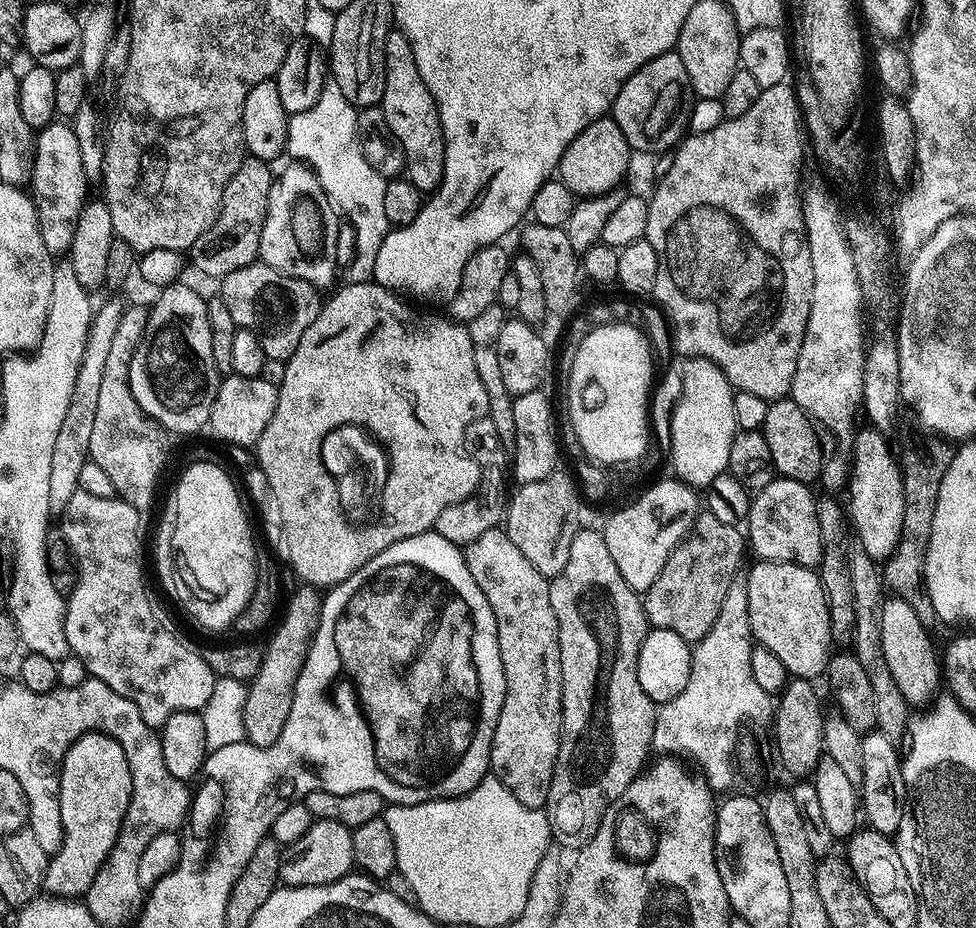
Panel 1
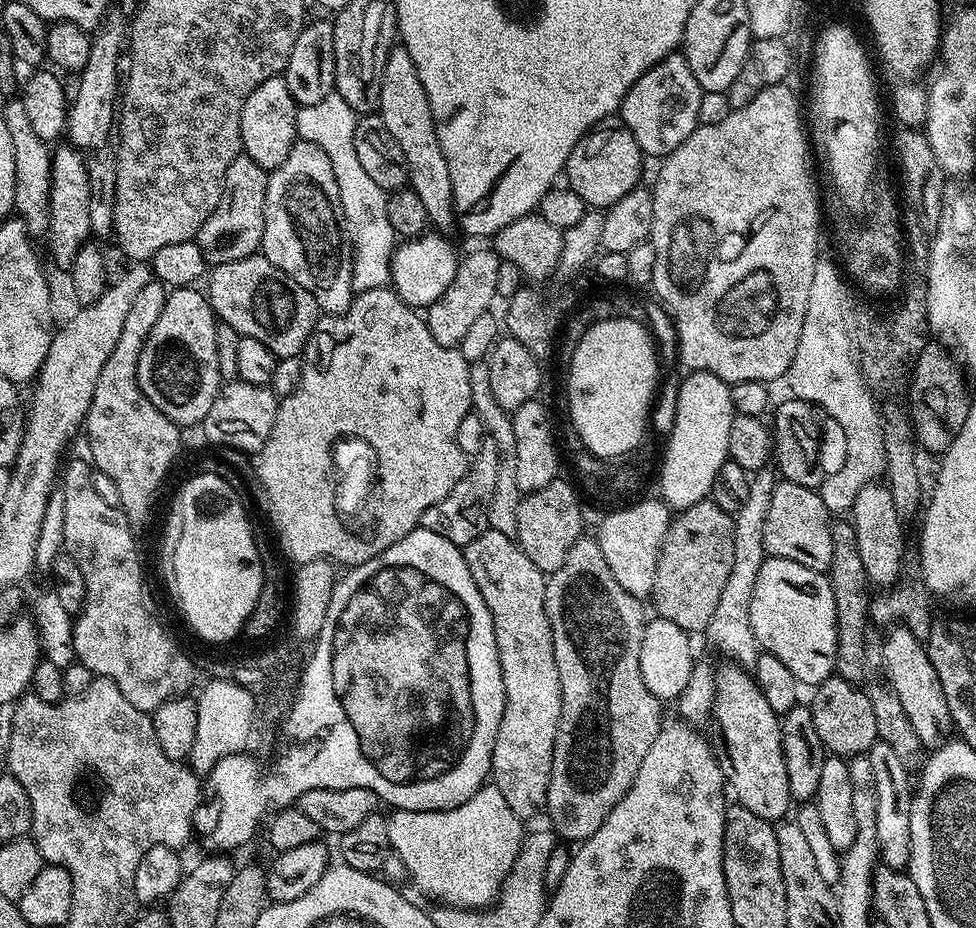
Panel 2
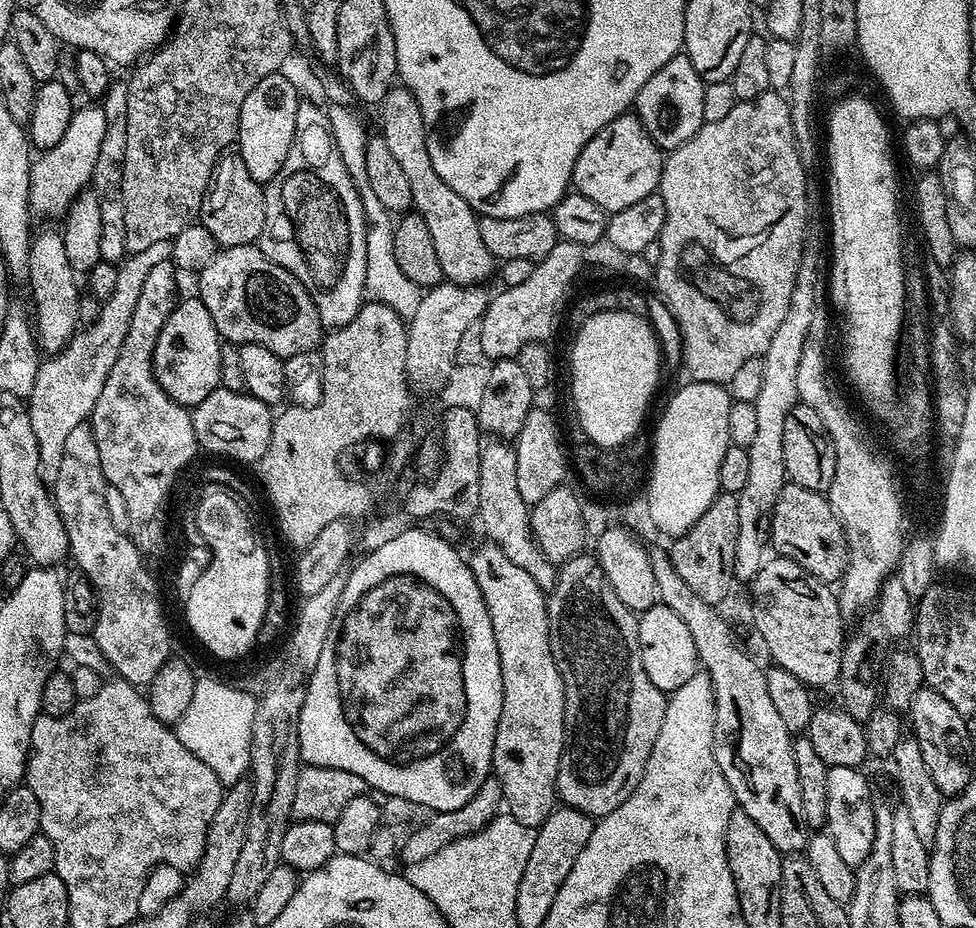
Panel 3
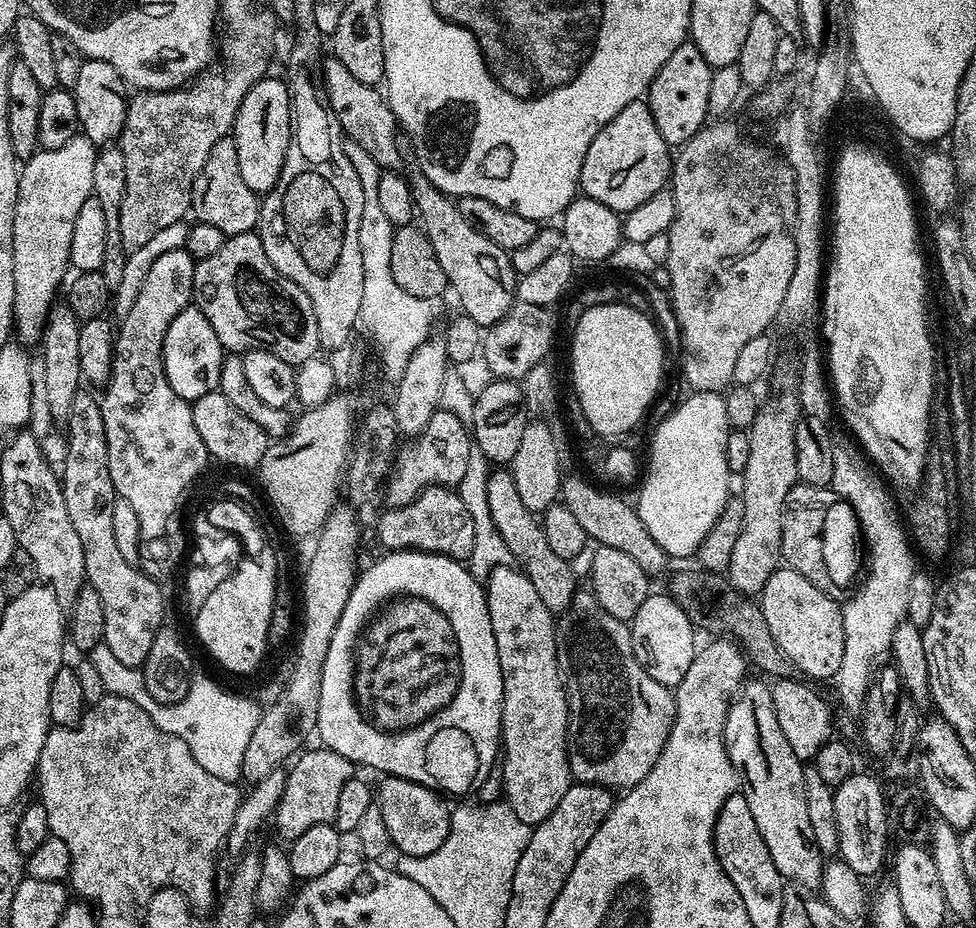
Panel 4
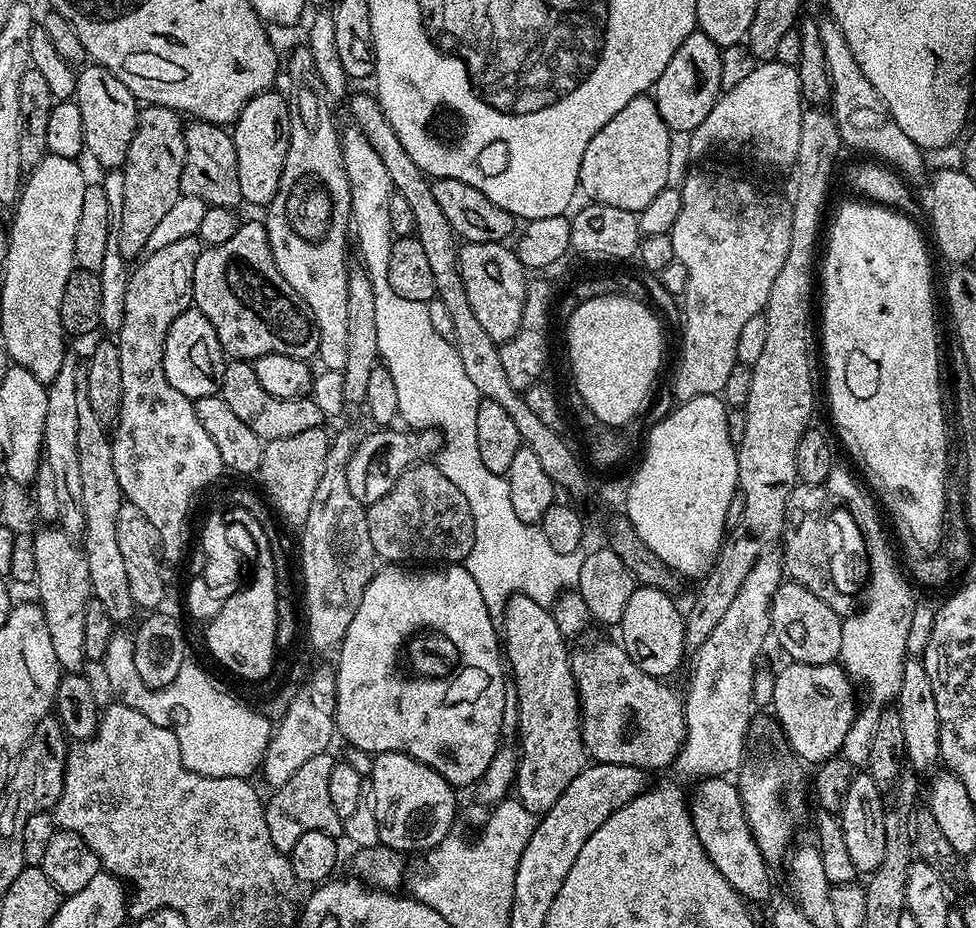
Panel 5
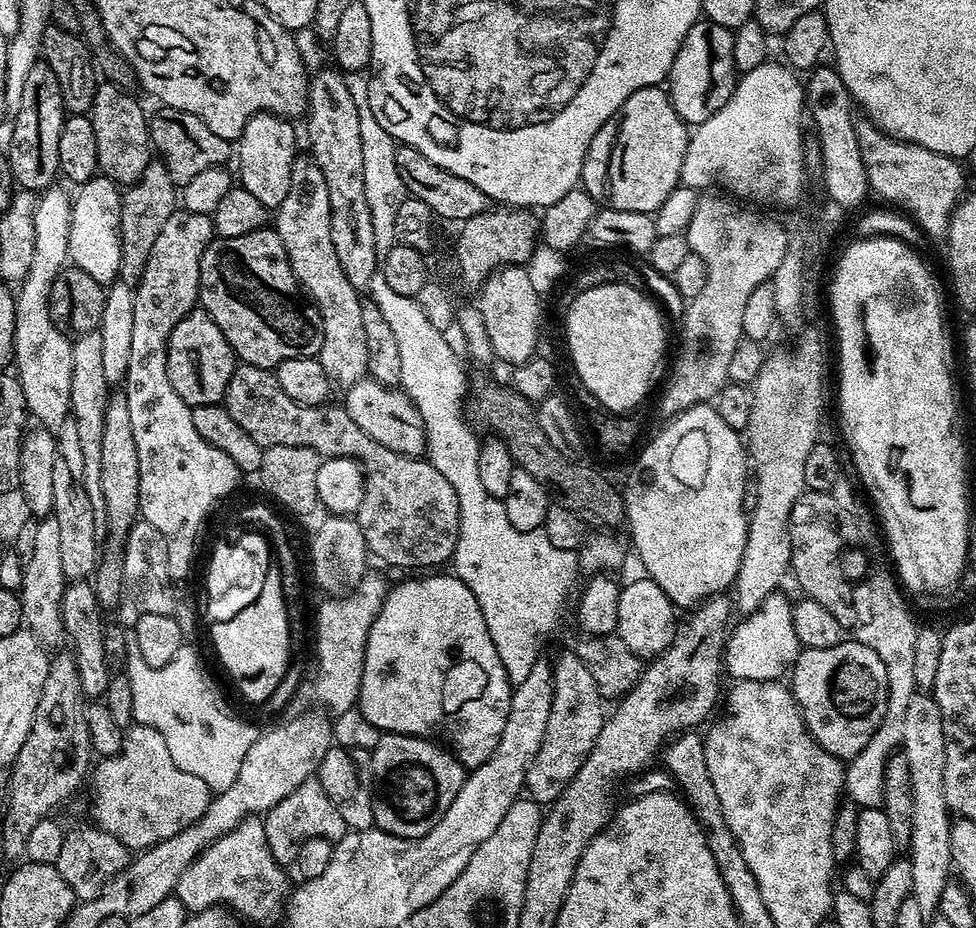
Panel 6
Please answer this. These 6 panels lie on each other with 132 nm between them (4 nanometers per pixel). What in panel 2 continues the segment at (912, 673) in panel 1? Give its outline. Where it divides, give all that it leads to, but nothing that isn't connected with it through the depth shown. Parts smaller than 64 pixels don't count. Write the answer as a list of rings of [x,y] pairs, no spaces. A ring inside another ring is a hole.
[[[892,626],[887,632],[888,637],[882,643],[882,655],[890,686],[898,690],[898,698],[902,698],[902,706],[906,709],[906,718],[910,718],[925,749],[935,750],[953,735],[954,725],[950,706],[946,706],[946,694],[942,694],[942,682],[938,682],[938,674],[934,671],[934,662],[930,662],[925,641],[914,638],[910,630]]]

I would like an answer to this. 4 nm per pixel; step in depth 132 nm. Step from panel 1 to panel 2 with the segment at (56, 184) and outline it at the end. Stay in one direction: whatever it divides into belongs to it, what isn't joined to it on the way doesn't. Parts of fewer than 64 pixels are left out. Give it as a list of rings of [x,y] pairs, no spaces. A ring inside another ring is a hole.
[[[65,146],[52,153],[52,181],[50,182],[50,226],[46,233],[48,252],[62,270],[68,270],[82,250],[89,243],[90,230],[90,178],[88,161],[81,149]]]

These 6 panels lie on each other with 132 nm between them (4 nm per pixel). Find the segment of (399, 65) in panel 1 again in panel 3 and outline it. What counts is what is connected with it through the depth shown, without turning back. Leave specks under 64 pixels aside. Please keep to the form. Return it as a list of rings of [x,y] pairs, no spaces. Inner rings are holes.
[[[403,86],[389,88],[380,110],[379,135],[386,138],[387,148],[406,173],[412,207],[419,216],[426,218],[426,227],[432,235],[444,280],[450,284],[480,286],[485,283],[483,280],[491,276],[493,279],[494,258],[482,243],[478,213],[466,202],[466,198],[462,198],[462,194],[454,194],[454,190],[450,190],[450,186],[446,186],[446,182],[442,182],[441,176],[435,172],[434,162],[430,162],[430,150],[426,150],[426,126],[412,91]]]

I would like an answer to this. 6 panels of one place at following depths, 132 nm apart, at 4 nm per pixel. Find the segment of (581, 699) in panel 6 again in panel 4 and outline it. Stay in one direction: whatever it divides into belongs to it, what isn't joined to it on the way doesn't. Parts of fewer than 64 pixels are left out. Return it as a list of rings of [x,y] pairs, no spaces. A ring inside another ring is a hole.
[[[501,566],[493,568],[486,581],[486,595],[488,597],[488,609],[490,610],[490,626],[494,630],[494,642],[498,646],[498,662],[502,666],[502,682],[504,683],[504,701],[502,702],[502,722],[500,730],[502,733],[502,768],[504,764],[504,796],[503,799],[530,826],[546,822],[550,814],[554,814],[558,802],[562,802],[568,787],[574,783],[572,778],[572,767],[568,764],[568,689],[564,687],[564,678],[558,662],[556,653],[556,620],[554,614],[544,605],[542,598],[534,591],[534,582],[525,572],[516,566]]]

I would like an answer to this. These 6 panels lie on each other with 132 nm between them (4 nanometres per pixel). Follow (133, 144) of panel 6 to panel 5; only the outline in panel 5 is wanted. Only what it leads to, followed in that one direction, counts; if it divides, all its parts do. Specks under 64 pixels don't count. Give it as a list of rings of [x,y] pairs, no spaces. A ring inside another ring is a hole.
[[[92,62],[79,69],[74,99],[78,110],[82,110],[87,155],[92,155],[101,164],[101,169],[123,169],[126,154],[130,154],[130,142],[134,142],[134,130],[141,113],[136,96],[128,89],[126,82],[119,80],[100,64]]]

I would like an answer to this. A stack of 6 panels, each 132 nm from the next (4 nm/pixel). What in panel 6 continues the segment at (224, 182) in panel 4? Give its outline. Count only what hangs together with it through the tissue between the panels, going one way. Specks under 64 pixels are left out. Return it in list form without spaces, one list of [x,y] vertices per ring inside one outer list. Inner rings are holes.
[[[160,106],[157,109],[156,113],[148,116],[148,133],[153,149],[158,153],[174,183],[182,186],[190,182],[190,178],[202,174],[202,170],[218,168],[229,163],[227,160],[233,155],[233,145],[218,138],[218,134],[214,134],[214,130],[210,130],[210,126],[202,122],[202,118],[173,108]]]

